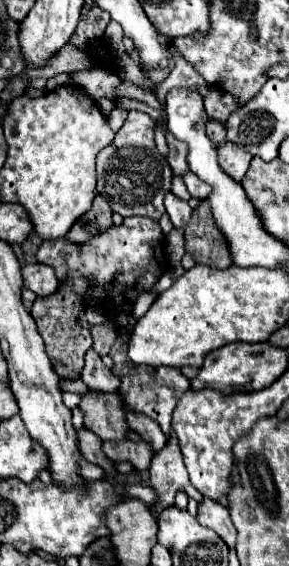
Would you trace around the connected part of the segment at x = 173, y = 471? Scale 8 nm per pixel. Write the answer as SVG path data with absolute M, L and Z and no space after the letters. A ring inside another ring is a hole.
M174 433L170 435L168 445L162 451L158 451L158 455L152 457L148 471L150 471L150 487L158 495L158 503L150 507L156 519L166 507L174 505L174 497L180 491L184 491L188 497L196 501L204 499L202 493L188 479L188 471L182 463L182 453L180 453L178 439Z

